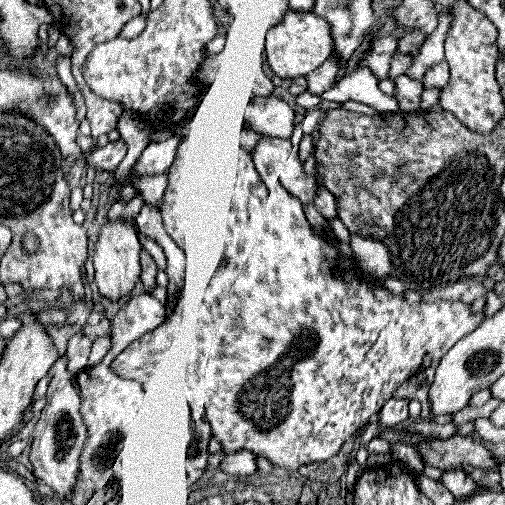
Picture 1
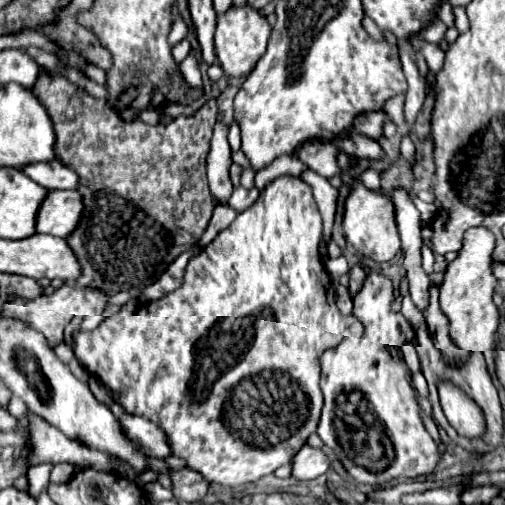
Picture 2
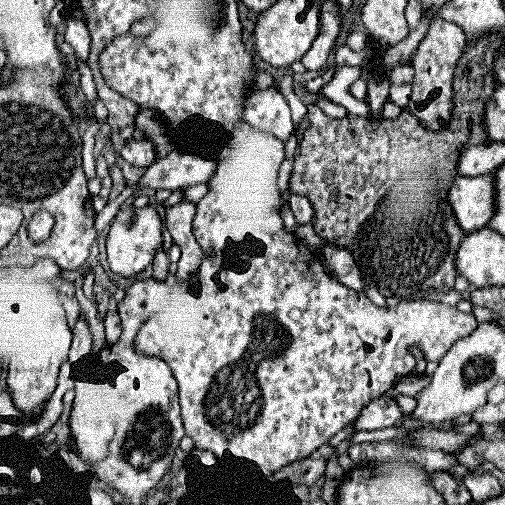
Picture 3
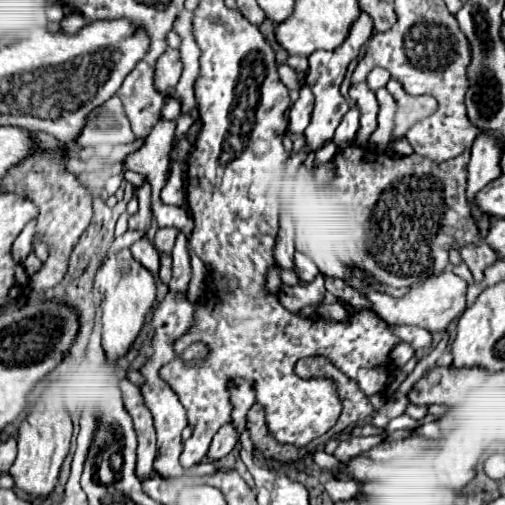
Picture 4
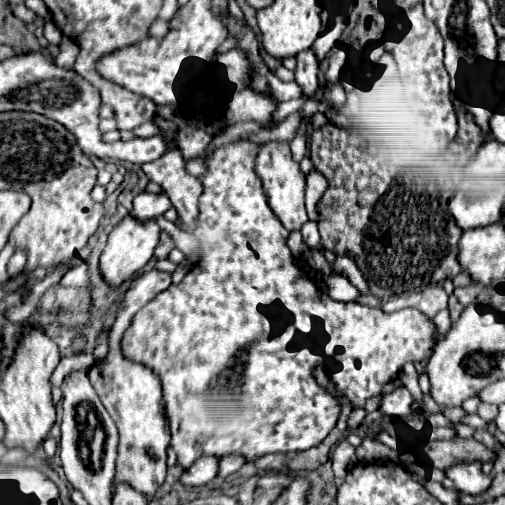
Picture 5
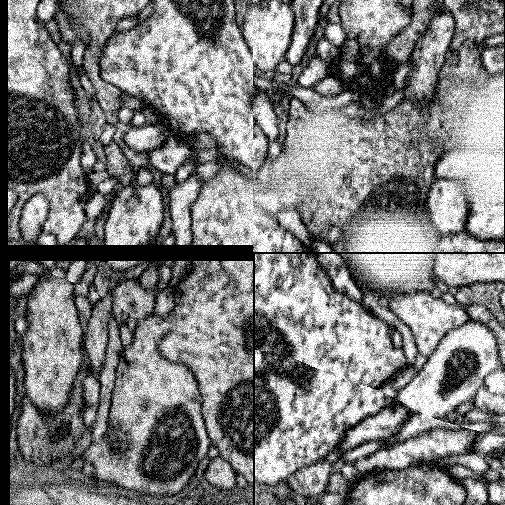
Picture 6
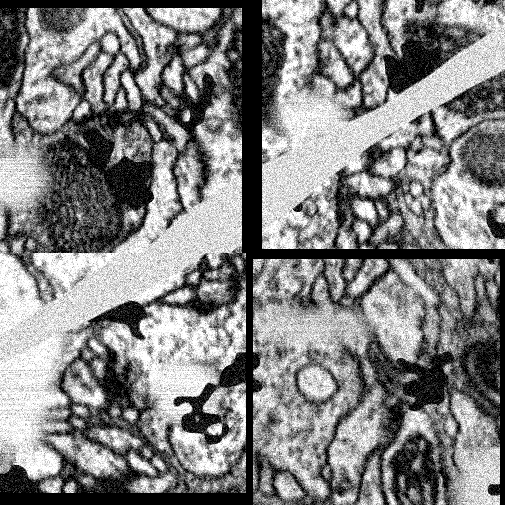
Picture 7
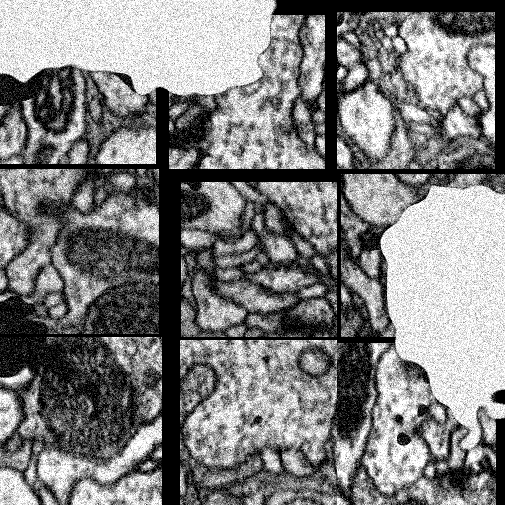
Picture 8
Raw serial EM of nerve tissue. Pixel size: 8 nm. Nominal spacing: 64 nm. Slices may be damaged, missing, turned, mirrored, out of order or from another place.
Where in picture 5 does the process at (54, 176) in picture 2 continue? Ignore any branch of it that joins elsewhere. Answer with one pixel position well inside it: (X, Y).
(495, 160)

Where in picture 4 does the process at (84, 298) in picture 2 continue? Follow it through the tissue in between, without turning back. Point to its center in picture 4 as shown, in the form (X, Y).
(233, 182)

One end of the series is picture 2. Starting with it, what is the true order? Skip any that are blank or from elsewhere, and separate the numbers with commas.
2, 6, 3, 1, 5, 8, 7, 4

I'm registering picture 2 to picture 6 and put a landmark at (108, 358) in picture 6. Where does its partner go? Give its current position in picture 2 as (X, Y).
(413, 331)

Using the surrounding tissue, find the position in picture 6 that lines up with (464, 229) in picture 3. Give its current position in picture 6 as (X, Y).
(446, 230)

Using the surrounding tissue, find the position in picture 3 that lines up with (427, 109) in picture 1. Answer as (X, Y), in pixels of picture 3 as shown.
(389, 117)

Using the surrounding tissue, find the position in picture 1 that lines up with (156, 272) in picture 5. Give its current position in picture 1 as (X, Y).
(150, 303)

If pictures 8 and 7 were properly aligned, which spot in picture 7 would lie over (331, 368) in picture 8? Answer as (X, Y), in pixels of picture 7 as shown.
(330, 392)

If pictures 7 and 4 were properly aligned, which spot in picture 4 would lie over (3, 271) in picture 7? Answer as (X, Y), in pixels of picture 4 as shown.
(494, 307)

